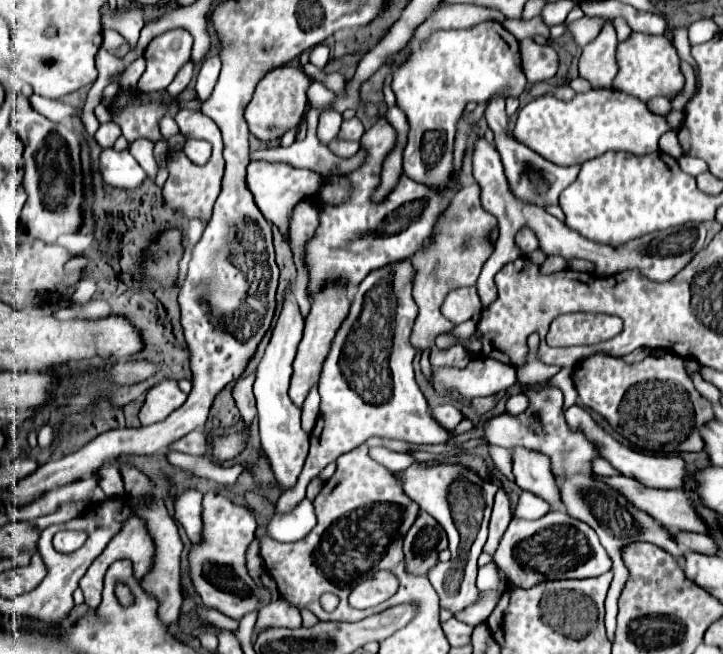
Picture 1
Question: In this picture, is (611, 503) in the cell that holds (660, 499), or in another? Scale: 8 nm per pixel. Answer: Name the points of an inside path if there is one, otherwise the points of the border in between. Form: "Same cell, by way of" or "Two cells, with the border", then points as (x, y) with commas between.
Two cells, with the border (604, 485), (615, 489), (616, 493), (619, 493), (628, 503), (631, 503), (636, 509), (649, 514), (655, 520)

